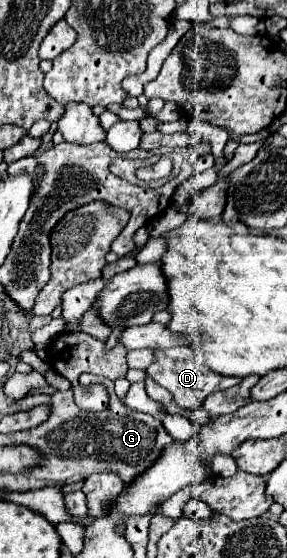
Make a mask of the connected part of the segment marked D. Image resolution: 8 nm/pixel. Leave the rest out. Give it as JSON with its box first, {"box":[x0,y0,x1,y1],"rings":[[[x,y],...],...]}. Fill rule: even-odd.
{"box":[146,347,240,409],"rings":[[[174,347],[174,349],[158,349],[156,353],[156,361],[146,369],[146,375],[152,377],[158,385],[162,385],[164,389],[168,389],[172,393],[172,401],[182,407],[182,409],[198,409],[204,405],[204,399],[220,389],[228,389],[236,383],[240,383],[240,379],[236,377],[224,377],[218,375],[214,371],[210,371],[196,355],[190,347]]]}

